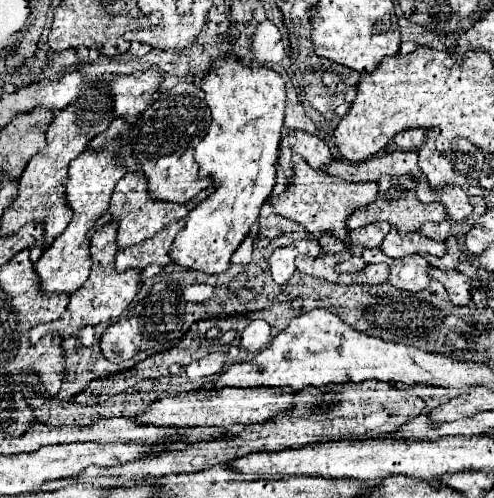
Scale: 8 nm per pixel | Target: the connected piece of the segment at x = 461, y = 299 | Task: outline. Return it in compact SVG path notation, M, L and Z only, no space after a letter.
M430 267L430 277L438 279L454 305L468 305L470 303L470 279L458 271L438 271L436 267Z

